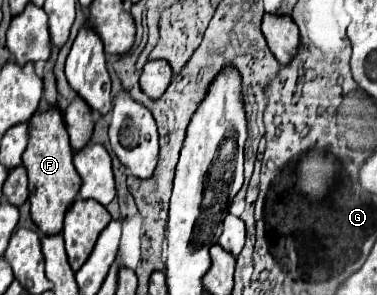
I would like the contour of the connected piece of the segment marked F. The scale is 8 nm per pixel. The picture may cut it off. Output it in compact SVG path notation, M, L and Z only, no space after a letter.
M48 107L46 111L36 111L28 121L28 147L22 155L22 165L30 179L30 213L34 223L42 233L52 235L62 231L62 221L68 205L74 201L80 189L80 175L72 163L72 147L64 127L60 107Z

